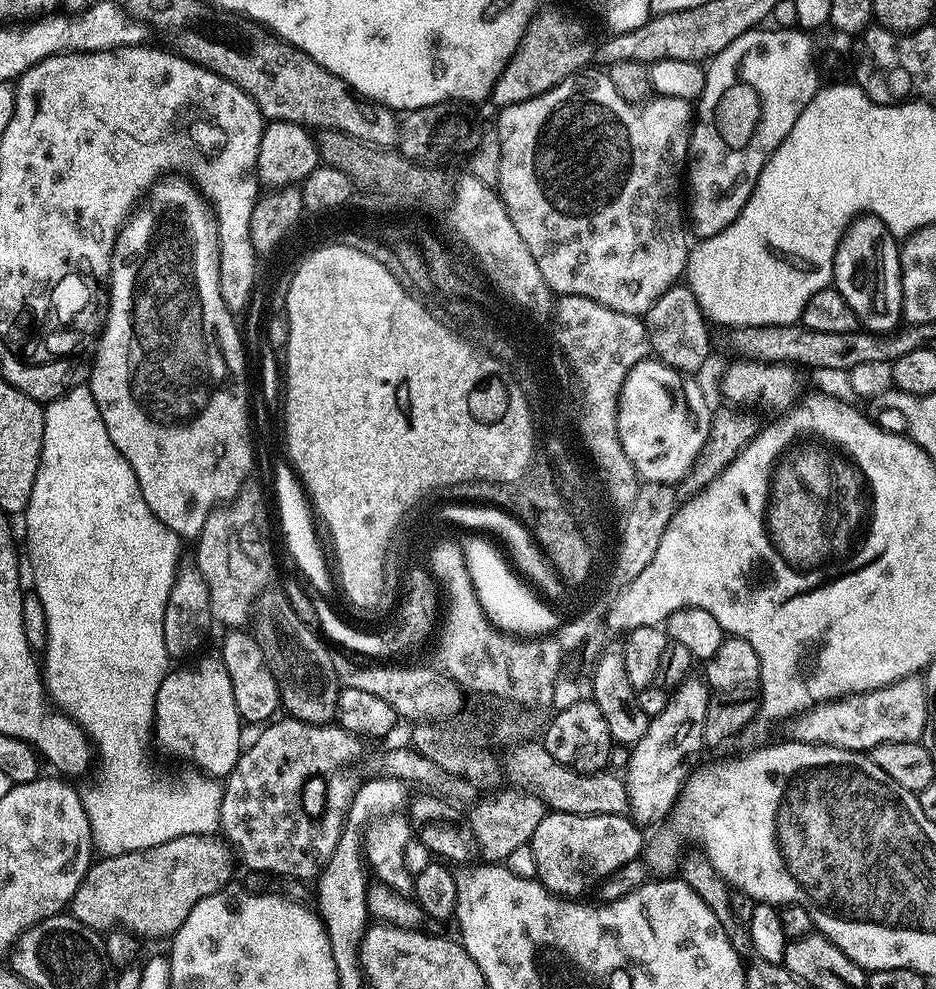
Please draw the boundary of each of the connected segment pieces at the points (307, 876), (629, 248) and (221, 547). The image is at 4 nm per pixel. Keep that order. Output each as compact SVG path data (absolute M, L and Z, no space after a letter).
M295 718L280 719L273 719L263 729L265 732L236 757L236 765L223 785L220 828L238 849L239 859L240 856L244 859L246 867L258 872L274 872L278 876L297 876L300 880L312 882L334 854L354 793L352 788L344 788L340 781L335 770L336 760L346 757L348 752L358 751L361 741L351 734L336 736L337 729L332 729L332 726L308 724Z
M608 74L602 76L567 76L558 86L541 96L499 109L500 121L494 127L500 136L501 168L498 195L508 207L507 223L526 242L526 250L534 258L537 270L542 274L545 285L560 296L585 296L610 310L643 317L645 312L666 294L685 275L690 251L689 229L686 227L686 208L682 203L682 181L686 176L688 143L692 141L694 108L687 100L678 97L657 95L639 106L623 100Z
M249 478L240 485L240 491L237 492L230 500L227 502L221 503L219 506L212 509L212 513L206 518L204 523L204 528L200 532L198 537L198 543L200 546L196 550L196 560L194 560L195 565L200 569L200 572L203 573L206 578L206 584L210 590L210 600L212 602L212 619L217 625L219 624L228 624L229 629L236 630L241 626L247 625L250 620L250 613L255 605L257 596L261 592L265 591L269 587L268 579L272 576L272 526L274 530L274 524L268 521L268 502L270 506L270 500L264 497L264 492L260 489L260 484L255 478Z

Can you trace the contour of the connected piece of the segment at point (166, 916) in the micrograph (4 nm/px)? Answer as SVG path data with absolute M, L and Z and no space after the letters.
M208 833L206 835L182 835L178 838L171 839L170 842L159 843L158 846L148 847L146 850L131 851L130 854L103 857L95 861L91 868L88 869L84 880L80 883L79 890L72 897L70 914L84 925L88 925L99 932L109 932L118 927L122 927L124 930L143 939L162 938L164 936L165 938L171 937L181 928L182 923L189 917L190 910L197 905L198 901L201 901L202 898L206 898L214 892L221 891L227 885L225 883L232 876L232 856L234 860L234 850L227 839L213 833Z

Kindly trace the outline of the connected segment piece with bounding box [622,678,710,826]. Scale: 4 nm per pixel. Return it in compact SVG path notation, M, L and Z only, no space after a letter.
M685 679L675 689L677 692L671 693L666 708L649 719L642 738L631 745L629 752L632 753L622 771L622 779L628 795L630 818L638 826L656 824L671 817L680 791L684 788L684 781L693 767L692 755L705 747L704 719L710 710L710 689L703 679L692 679Z

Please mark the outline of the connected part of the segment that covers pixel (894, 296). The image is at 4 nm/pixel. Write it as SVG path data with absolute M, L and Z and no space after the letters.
M860 214L844 230L834 258L834 287L846 298L857 321L869 332L890 332L902 320L900 250L897 237L871 214Z

